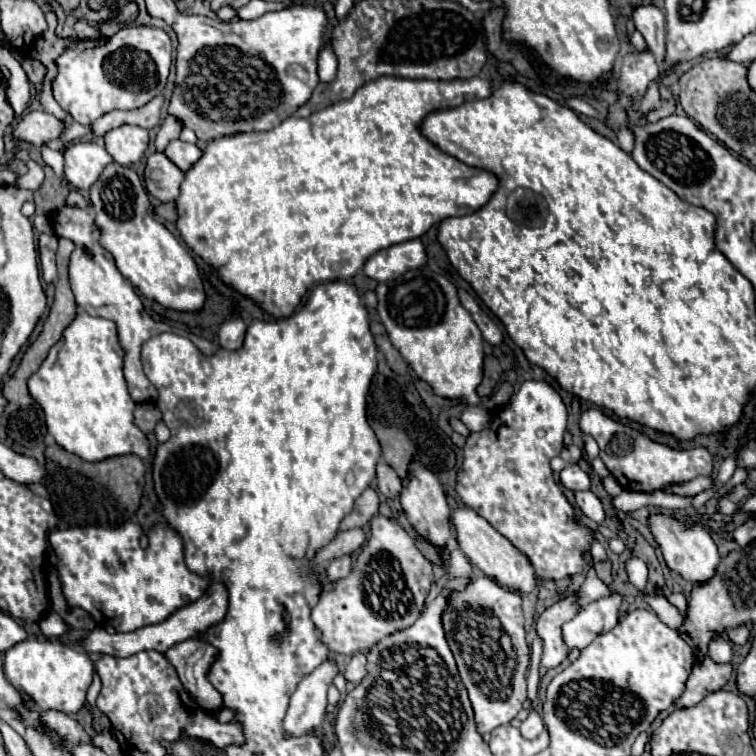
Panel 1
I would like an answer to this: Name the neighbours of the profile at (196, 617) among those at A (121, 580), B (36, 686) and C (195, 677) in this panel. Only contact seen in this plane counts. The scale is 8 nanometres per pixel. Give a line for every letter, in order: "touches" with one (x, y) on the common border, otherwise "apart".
A: touches (167, 617)
B: touches (85, 651)
C: touches (180, 642)

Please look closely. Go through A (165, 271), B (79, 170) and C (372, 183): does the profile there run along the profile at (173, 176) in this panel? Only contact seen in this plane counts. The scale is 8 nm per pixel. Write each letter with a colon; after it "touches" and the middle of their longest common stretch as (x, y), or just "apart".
A: touches (145, 187)
B: apart
C: touches (180, 186)

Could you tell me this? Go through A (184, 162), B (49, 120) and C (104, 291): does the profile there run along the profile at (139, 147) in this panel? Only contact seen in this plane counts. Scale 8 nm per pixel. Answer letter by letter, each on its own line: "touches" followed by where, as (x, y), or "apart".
A: apart
B: apart
C: apart

